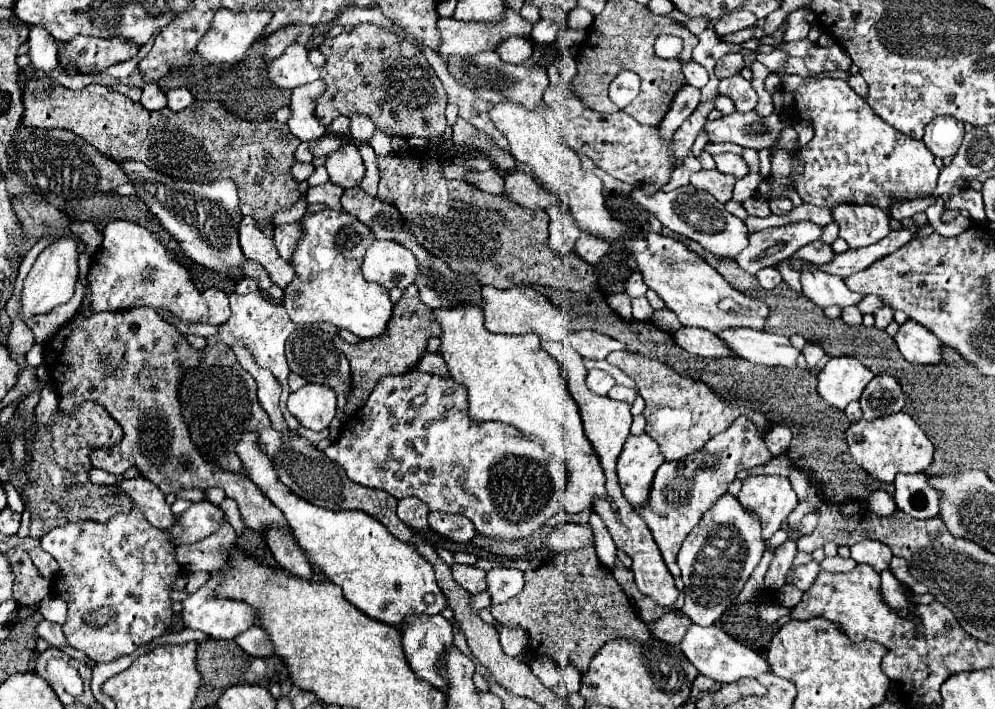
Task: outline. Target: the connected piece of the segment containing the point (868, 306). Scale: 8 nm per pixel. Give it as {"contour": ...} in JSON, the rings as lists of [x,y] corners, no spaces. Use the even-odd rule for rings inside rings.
{"contour":[[[865,296],[861,302],[859,302],[859,310],[863,312],[863,314],[871,314],[871,312],[875,312],[877,308],[881,308],[881,306],[885,306],[885,302],[879,298],[879,296]]]}

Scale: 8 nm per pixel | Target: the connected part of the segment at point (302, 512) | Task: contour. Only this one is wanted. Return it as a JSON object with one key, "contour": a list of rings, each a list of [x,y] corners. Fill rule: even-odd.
{"contour":[[[247,430],[235,448],[243,462],[243,468],[253,484],[283,512],[295,542],[303,552],[309,554],[311,562],[321,568],[329,582],[337,584],[345,598],[355,604],[367,616],[381,620],[391,626],[401,626],[405,616],[413,614],[439,614],[447,604],[435,582],[433,566],[417,554],[417,550],[397,540],[385,526],[373,516],[361,510],[327,510],[307,500],[301,500],[281,484],[273,462],[261,450],[255,432]]]}

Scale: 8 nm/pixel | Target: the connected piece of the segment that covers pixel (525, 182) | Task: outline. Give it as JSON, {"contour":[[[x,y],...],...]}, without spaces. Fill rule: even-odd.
{"contour":[[[513,170],[505,176],[505,192],[503,194],[509,196],[509,200],[521,204],[523,208],[539,210],[543,204],[541,188],[533,180],[533,176],[525,174],[523,170]]]}

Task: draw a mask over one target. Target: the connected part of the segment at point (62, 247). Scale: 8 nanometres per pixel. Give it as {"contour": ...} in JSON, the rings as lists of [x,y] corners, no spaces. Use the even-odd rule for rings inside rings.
{"contour":[[[65,236],[61,240],[55,240],[51,246],[47,246],[39,258],[35,260],[29,276],[25,278],[25,286],[23,286],[23,296],[21,296],[21,318],[27,320],[35,314],[45,314],[49,310],[53,310],[55,306],[67,302],[73,296],[73,288],[79,276],[79,268],[77,268],[77,258],[79,258],[79,240],[75,240],[75,236]]]}

